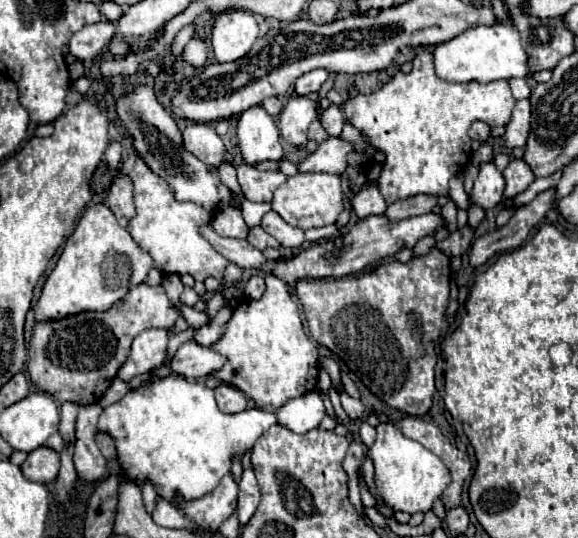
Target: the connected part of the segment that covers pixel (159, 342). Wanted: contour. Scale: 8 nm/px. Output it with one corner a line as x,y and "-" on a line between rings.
151,328
141,332
131,345
127,361
119,369
117,377
121,381
131,381
133,377
163,365
167,351
167,337
164,329

